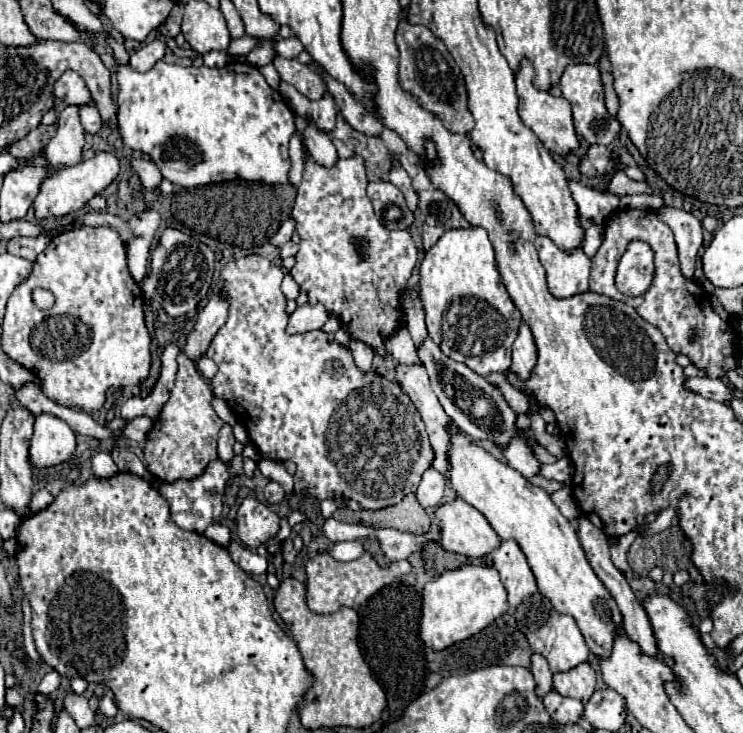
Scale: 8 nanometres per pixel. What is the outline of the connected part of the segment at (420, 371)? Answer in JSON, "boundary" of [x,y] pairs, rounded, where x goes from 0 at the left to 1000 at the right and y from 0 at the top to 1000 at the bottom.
{"boundary":[[[534,497],[534,521],[548,535],[548,540],[556,546],[561,562],[567,565],[580,608],[585,614],[583,638],[594,647],[602,647],[604,630],[602,630],[602,614],[604,614],[604,592],[602,584],[607,581],[607,570],[594,557],[588,540],[580,532],[577,513],[567,497]]]}

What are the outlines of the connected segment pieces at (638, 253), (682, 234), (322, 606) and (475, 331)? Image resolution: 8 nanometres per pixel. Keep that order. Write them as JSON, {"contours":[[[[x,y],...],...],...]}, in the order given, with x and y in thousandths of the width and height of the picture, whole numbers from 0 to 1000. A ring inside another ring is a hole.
{"contours":[[[[852,327],[830,366],[830,393],[841,404],[863,404],[879,382],[879,344],[873,333]]],[[[903,281],[887,284],[884,292],[906,314],[911,344],[914,344],[917,371],[919,371],[919,377],[925,377],[930,382],[933,371],[935,371],[935,363],[938,363],[941,338],[946,333],[946,308],[943,308],[943,303],[933,292],[927,292],[922,286],[903,284]]],[[[435,753],[435,756],[427,756],[424,761],[419,761],[413,767],[410,778],[413,778],[413,824],[416,824],[416,829],[427,838],[448,838],[464,827],[483,829],[486,824],[494,821],[494,816],[499,816],[515,799],[526,797],[534,786],[550,783],[553,769],[548,764],[540,764],[540,767],[526,769],[524,775],[513,775],[497,753],[491,753],[486,761],[480,761],[475,767],[454,767],[440,753]]],[[[618,311],[602,314],[588,333],[572,344],[572,355],[567,360],[567,382],[564,398],[572,420],[572,439],[577,458],[583,467],[610,491],[629,497],[647,513],[661,508],[682,508],[688,499],[688,472],[696,461],[696,447],[701,442],[701,428],[688,412],[674,377],[666,363],[666,344],[658,330],[658,322],[650,311]]]]}

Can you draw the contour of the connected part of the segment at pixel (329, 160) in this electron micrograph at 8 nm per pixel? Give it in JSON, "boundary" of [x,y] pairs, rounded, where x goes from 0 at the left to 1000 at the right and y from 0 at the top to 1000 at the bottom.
{"boundary":[[[413,169],[410,191],[413,191],[416,210],[421,213],[421,218],[429,226],[440,226],[440,229],[451,226],[451,218],[456,218],[456,213],[454,213],[454,205],[451,205],[443,183],[427,177],[421,169]]]}

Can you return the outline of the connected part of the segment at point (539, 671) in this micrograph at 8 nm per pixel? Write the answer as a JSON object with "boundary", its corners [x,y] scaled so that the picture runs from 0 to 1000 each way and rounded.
{"boundary":[[[725,892],[715,895],[715,920],[717,920],[720,933],[723,933],[723,950],[731,952],[744,939],[744,930],[742,930],[744,920],[742,920],[739,906],[731,895],[725,895]]]}

